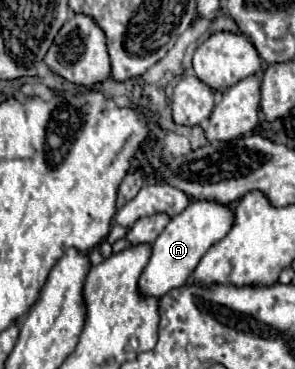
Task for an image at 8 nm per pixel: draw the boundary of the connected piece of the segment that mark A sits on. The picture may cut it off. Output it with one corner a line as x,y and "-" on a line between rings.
212,199
190,201
190,205
182,213
170,219
166,229
154,241
152,257
140,277
140,291
144,295
162,297
170,289
182,287
184,283
188,283
202,255
230,231
232,223
234,223
234,211
228,205
216,203

